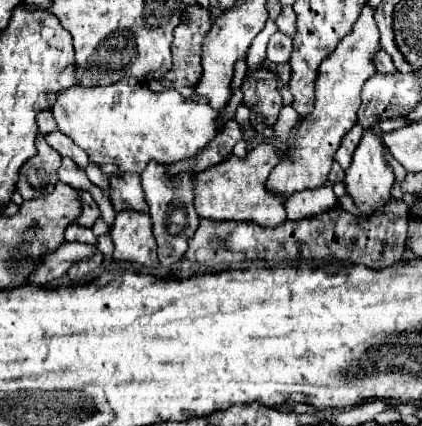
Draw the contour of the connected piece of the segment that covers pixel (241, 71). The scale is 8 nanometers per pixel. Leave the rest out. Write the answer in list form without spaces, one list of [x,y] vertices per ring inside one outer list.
[[[246,58],[239,59],[234,67],[234,77],[232,81],[232,93],[236,91],[236,89],[241,86],[243,79],[247,72],[247,64]]]

